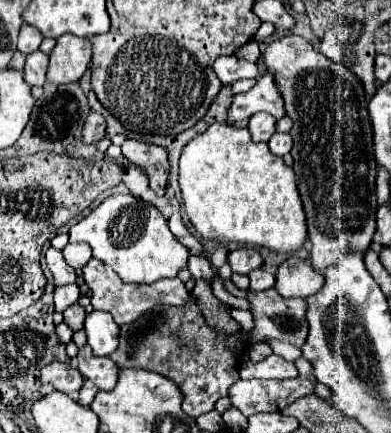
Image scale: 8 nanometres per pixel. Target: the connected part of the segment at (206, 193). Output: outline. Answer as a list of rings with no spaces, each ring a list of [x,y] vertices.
[[[213,123],[203,135],[189,141],[179,159],[179,187],[191,225],[207,241],[237,243],[241,247],[265,247],[273,253],[297,253],[307,241],[307,223],[303,203],[297,191],[295,173],[273,155],[267,143],[253,143],[249,131],[235,129],[227,123]]]

